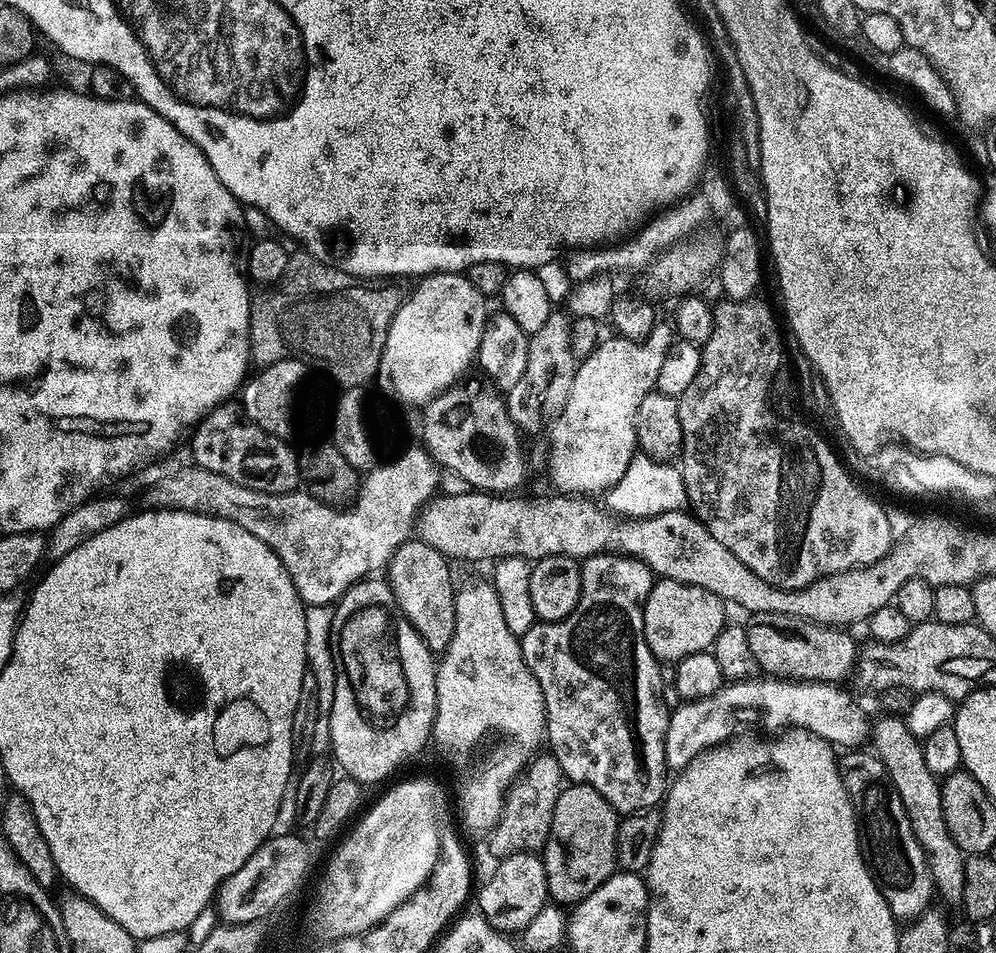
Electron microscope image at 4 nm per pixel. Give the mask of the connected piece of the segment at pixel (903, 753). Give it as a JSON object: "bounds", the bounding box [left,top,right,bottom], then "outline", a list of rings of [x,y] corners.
{"bounds":[870,714,966,902],"outline":[[[884,714],[881,717],[870,728],[871,751],[882,762],[882,766],[886,766],[886,774],[890,782],[894,782],[894,790],[898,790],[898,798],[902,798],[902,806],[906,806],[906,818],[910,818],[914,838],[918,838],[918,846],[922,846],[926,854],[935,889],[939,895],[941,892],[953,902],[959,901],[966,853],[958,846],[958,842],[954,842],[950,826],[946,826],[940,793],[941,781],[927,768],[921,737],[913,734],[907,719],[896,714]]]}

